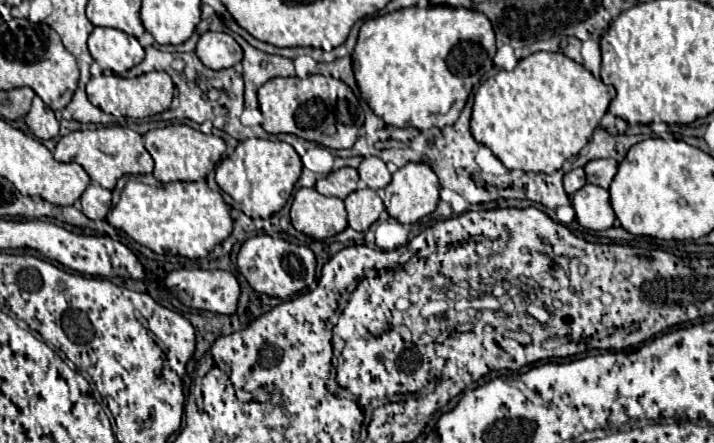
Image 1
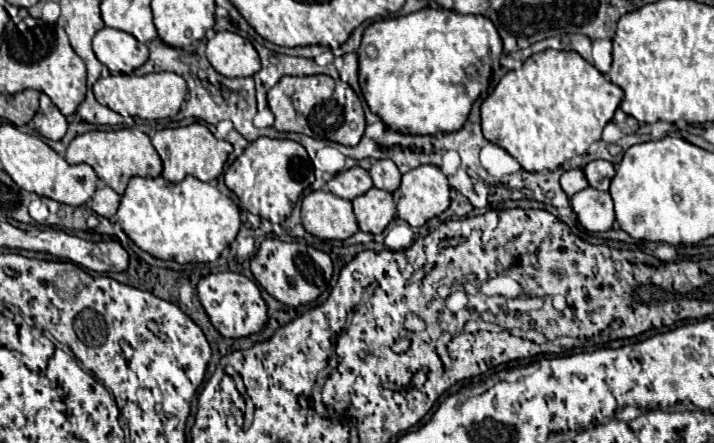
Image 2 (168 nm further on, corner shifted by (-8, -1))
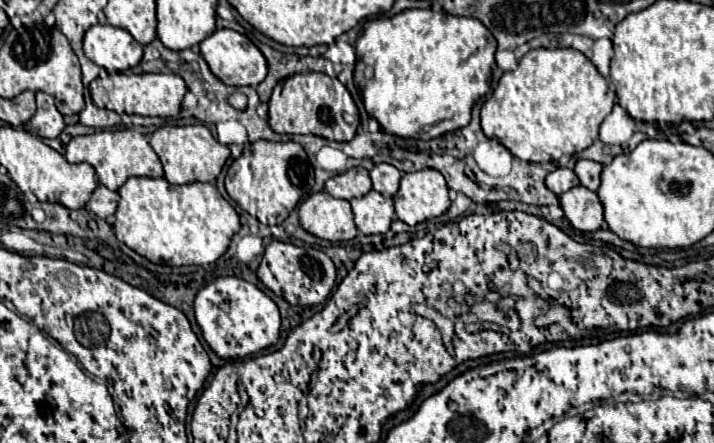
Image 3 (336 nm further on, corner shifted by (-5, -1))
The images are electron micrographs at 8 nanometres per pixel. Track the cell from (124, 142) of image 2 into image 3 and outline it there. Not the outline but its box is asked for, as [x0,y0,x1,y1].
[65,129,163,191]

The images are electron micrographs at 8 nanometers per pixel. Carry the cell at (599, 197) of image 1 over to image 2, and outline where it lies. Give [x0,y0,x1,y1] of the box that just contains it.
[570,187,616,231]

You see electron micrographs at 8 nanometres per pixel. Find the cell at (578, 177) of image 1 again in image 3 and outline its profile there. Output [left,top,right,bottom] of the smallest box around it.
[545,169,579,195]

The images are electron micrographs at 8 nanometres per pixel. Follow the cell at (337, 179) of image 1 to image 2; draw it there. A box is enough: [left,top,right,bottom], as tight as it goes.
[326,167,372,201]

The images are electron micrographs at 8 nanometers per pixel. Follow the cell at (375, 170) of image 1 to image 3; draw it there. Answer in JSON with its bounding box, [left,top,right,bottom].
[371,163,401,197]

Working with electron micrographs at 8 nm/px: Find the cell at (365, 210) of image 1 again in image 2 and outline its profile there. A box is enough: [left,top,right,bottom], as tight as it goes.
[354,187,394,235]

